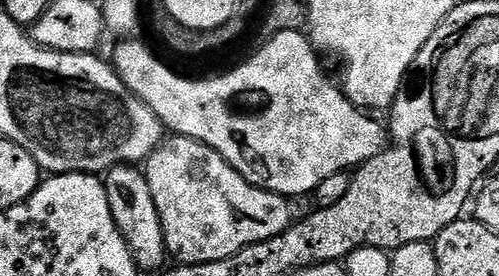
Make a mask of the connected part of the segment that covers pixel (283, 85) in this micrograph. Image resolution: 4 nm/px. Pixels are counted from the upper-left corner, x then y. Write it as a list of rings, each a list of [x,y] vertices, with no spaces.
[[[288,30],[287,32],[279,32],[272,35],[268,39],[262,50],[257,50],[242,66],[237,66],[234,70],[229,70],[226,74],[221,74],[218,78],[184,78],[181,74],[176,74],[169,66],[164,66],[147,47],[141,42],[133,42],[137,40],[121,40],[116,44],[113,50],[113,58],[111,57],[111,65],[117,71],[117,75],[123,80],[123,84],[133,95],[139,100],[143,100],[143,104],[147,104],[147,108],[151,108],[151,112],[155,112],[155,116],[161,121],[162,127],[166,131],[172,132],[174,135],[183,138],[194,138],[203,144],[207,144],[215,152],[219,152],[219,156],[223,156],[223,160],[227,160],[227,164],[231,164],[231,168],[235,168],[243,177],[250,182],[252,186],[258,186],[264,190],[270,190],[276,194],[286,196],[294,196],[293,194],[309,194],[312,195],[319,188],[319,184],[323,184],[323,180],[327,180],[327,176],[335,176],[336,174],[344,174],[352,171],[354,168],[361,166],[367,160],[371,160],[376,154],[380,154],[387,145],[387,130],[384,125],[381,126],[376,122],[376,117],[370,116],[364,109],[358,108],[345,97],[345,91],[336,82],[332,82],[327,75],[321,71],[321,62],[318,51],[310,42],[309,38],[300,30]]]

